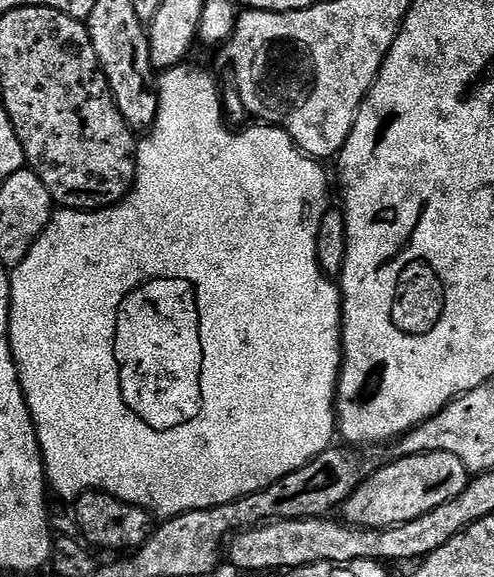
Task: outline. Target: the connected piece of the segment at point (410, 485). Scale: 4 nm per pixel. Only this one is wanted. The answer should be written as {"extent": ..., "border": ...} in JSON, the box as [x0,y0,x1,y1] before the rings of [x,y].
{"extent":[341,450,468,530],"border":[[[430,450],[427,454],[397,458],[361,483],[343,503],[341,514],[350,525],[363,530],[388,530],[390,526],[417,520],[417,516],[425,516],[425,512],[433,512],[433,508],[441,508],[441,504],[449,504],[449,500],[461,496],[468,481],[465,464],[461,464],[457,456],[449,456],[449,452]]]}

